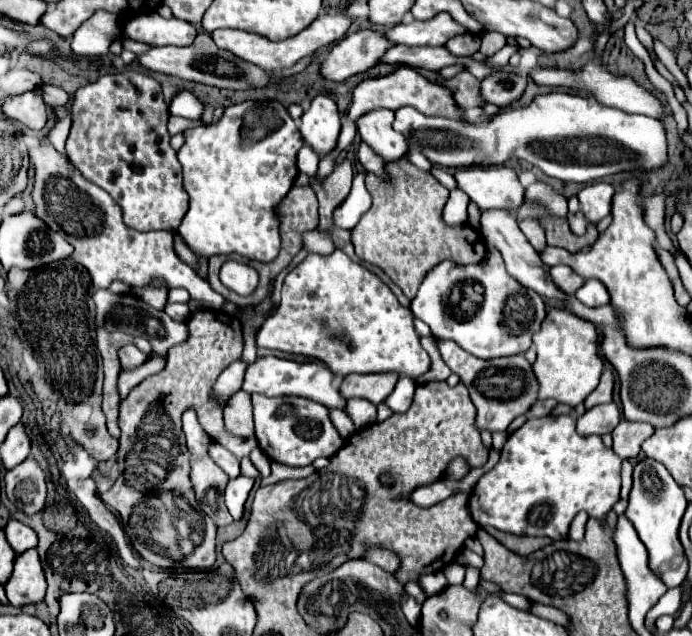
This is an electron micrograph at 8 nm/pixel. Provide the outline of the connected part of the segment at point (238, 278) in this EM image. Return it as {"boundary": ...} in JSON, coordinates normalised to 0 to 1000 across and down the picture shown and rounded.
{"boundary":[[[325,410],[319,420],[319,442],[325,451],[337,454],[345,464],[363,464],[371,451],[371,426],[354,414]]]}

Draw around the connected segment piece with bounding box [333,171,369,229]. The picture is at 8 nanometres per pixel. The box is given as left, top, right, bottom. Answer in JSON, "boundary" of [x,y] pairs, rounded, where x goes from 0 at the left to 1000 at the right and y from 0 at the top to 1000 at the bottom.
{"boundary":[[[522,269],[513,275],[504,310],[499,313],[499,319],[493,319],[484,329],[481,344],[484,344],[484,354],[490,354],[493,360],[510,360],[522,344],[522,338],[533,329],[533,303],[527,297],[527,278],[530,278],[530,269]]]}

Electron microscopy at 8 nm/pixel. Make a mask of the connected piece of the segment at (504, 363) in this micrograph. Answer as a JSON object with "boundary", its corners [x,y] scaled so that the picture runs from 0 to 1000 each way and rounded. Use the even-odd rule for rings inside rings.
{"boundary":[[[632,533],[632,549],[646,571],[646,577],[660,586],[669,599],[669,605],[678,612],[681,631],[689,640],[689,671],[715,678],[730,678],[733,668],[762,649],[767,637],[776,631],[776,593],[770,586],[767,571],[759,564],[759,558],[738,558],[738,561],[721,561],[721,564],[692,564],[686,558],[678,558],[672,549],[666,549],[658,536]]]}

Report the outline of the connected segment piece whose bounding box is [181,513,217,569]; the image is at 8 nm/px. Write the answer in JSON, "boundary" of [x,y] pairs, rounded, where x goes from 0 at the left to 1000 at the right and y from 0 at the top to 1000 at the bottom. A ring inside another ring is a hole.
{"boundary":[[[293,807],[293,819],[296,819],[296,844],[293,844],[293,854],[285,857],[276,873],[270,873],[270,876],[262,879],[262,888],[267,895],[302,895],[312,884],[314,825],[296,807]]]}

